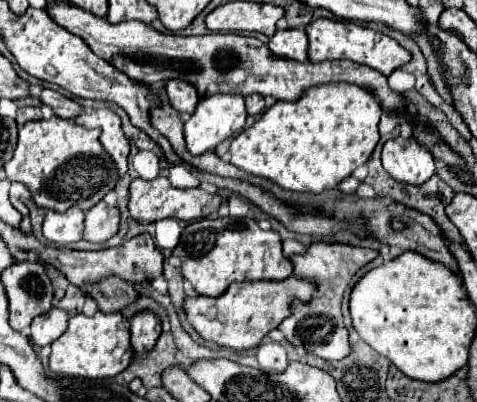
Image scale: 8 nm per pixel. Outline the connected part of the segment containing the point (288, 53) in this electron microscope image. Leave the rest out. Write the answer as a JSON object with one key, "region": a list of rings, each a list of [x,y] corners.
{"region":[[[304,29],[276,31],[274,37],[270,39],[268,47],[278,57],[308,61],[308,37],[306,37]]]}

